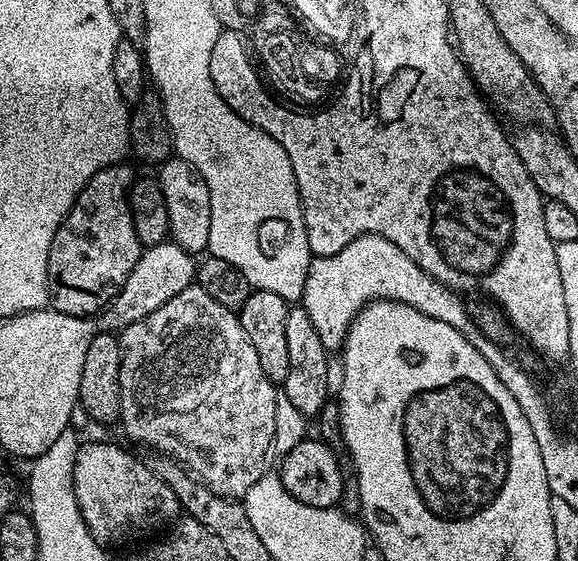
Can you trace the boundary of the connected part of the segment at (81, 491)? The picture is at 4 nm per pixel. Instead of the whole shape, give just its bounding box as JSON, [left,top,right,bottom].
[73,442,182,544]

